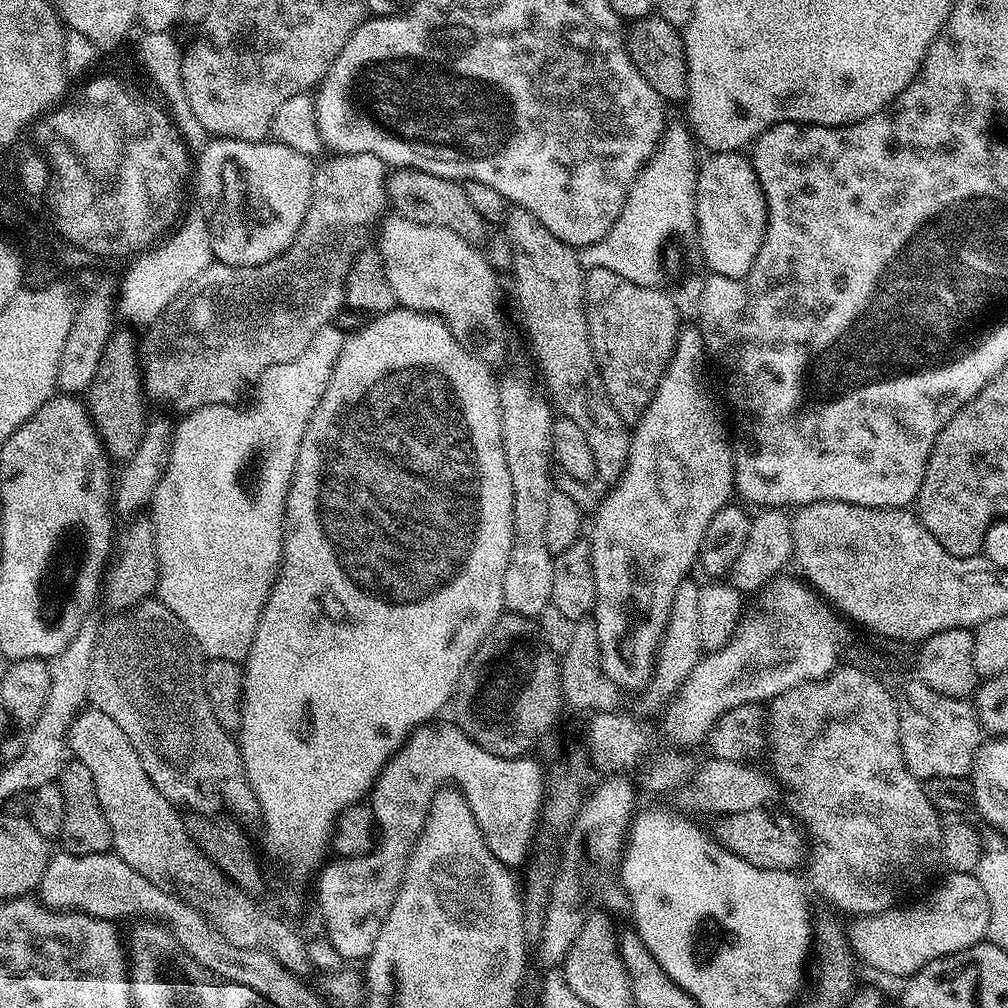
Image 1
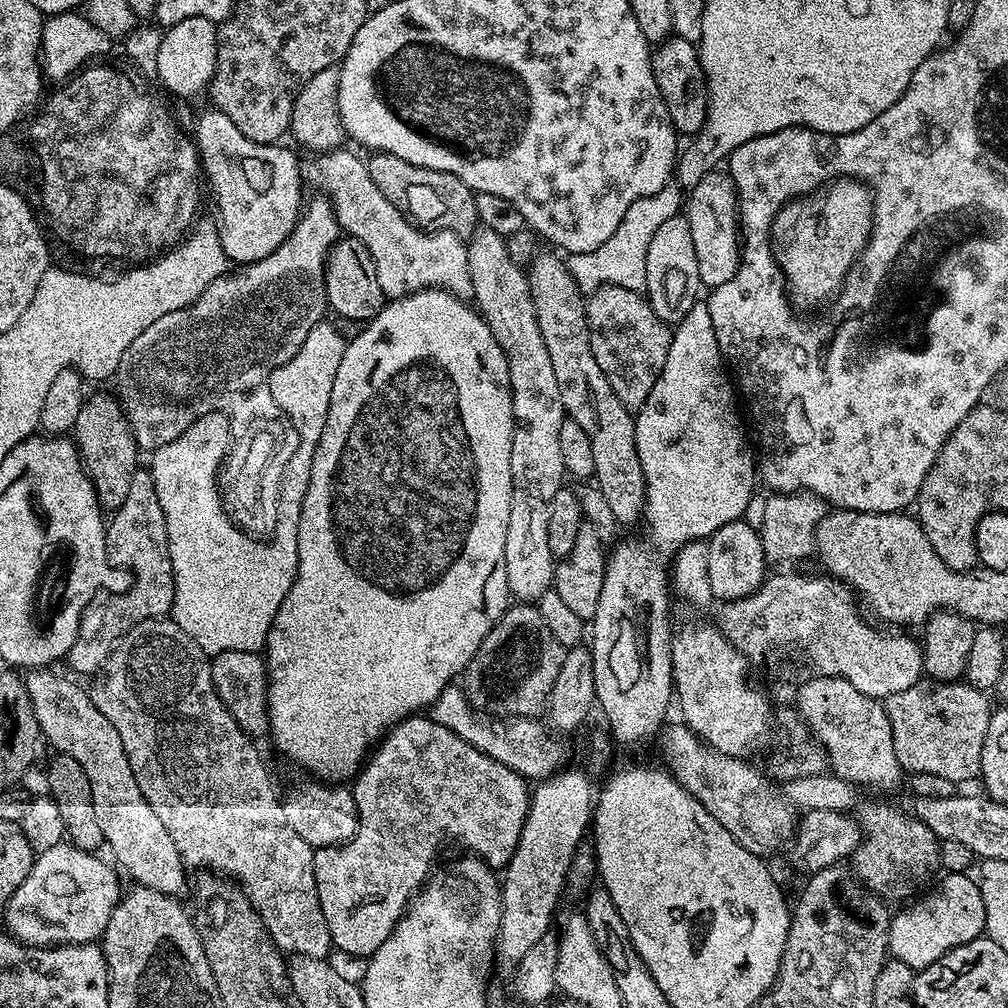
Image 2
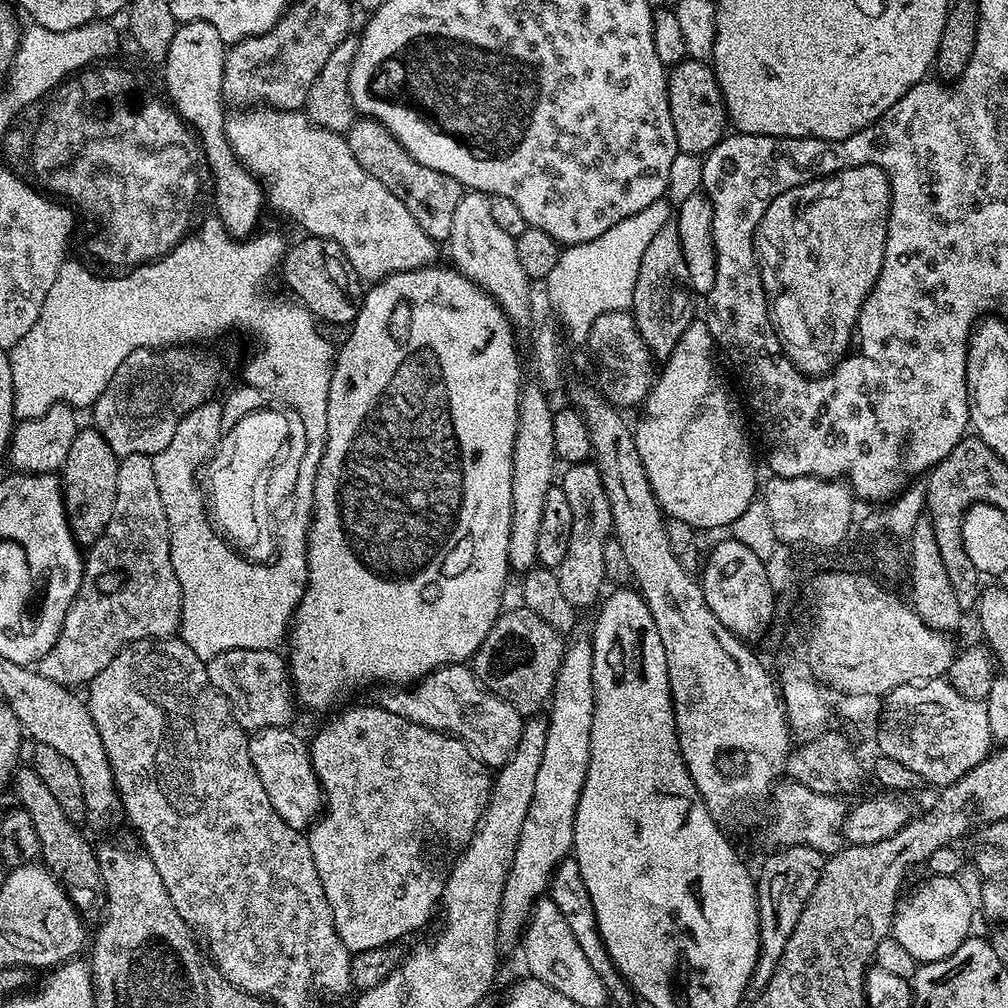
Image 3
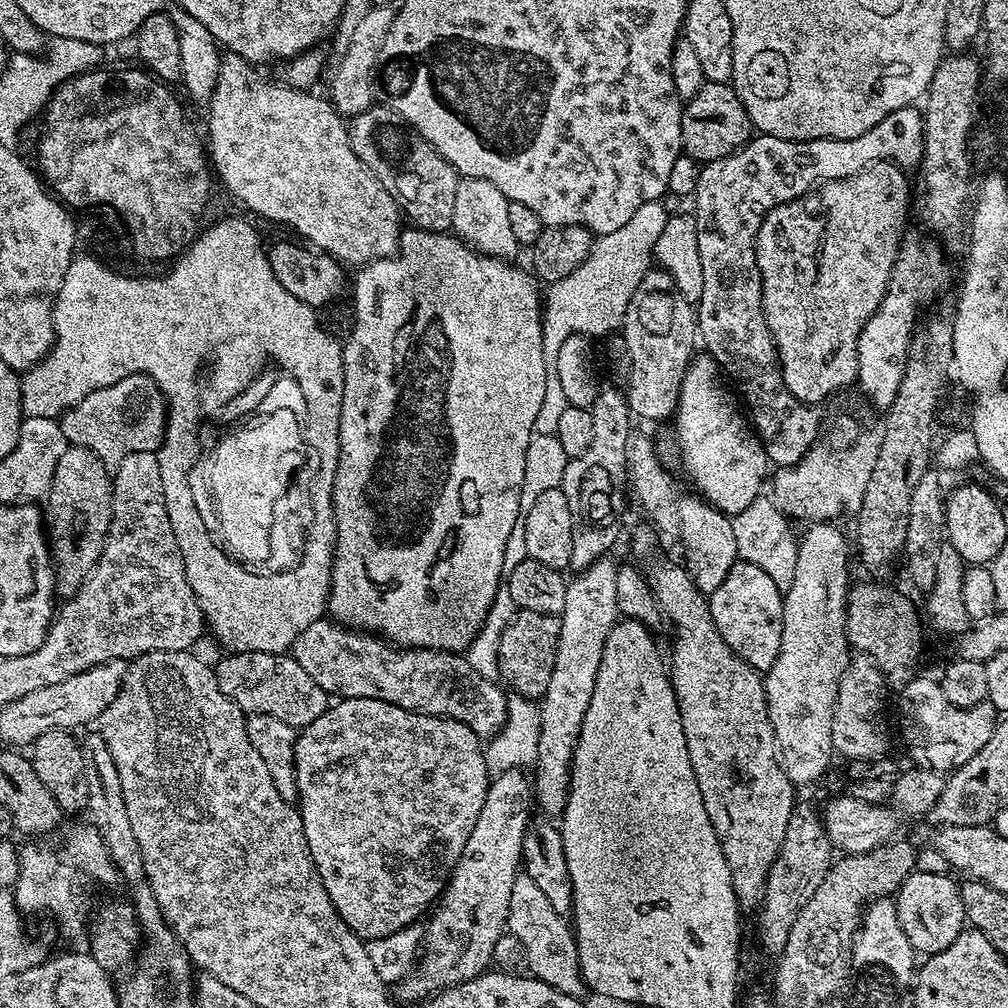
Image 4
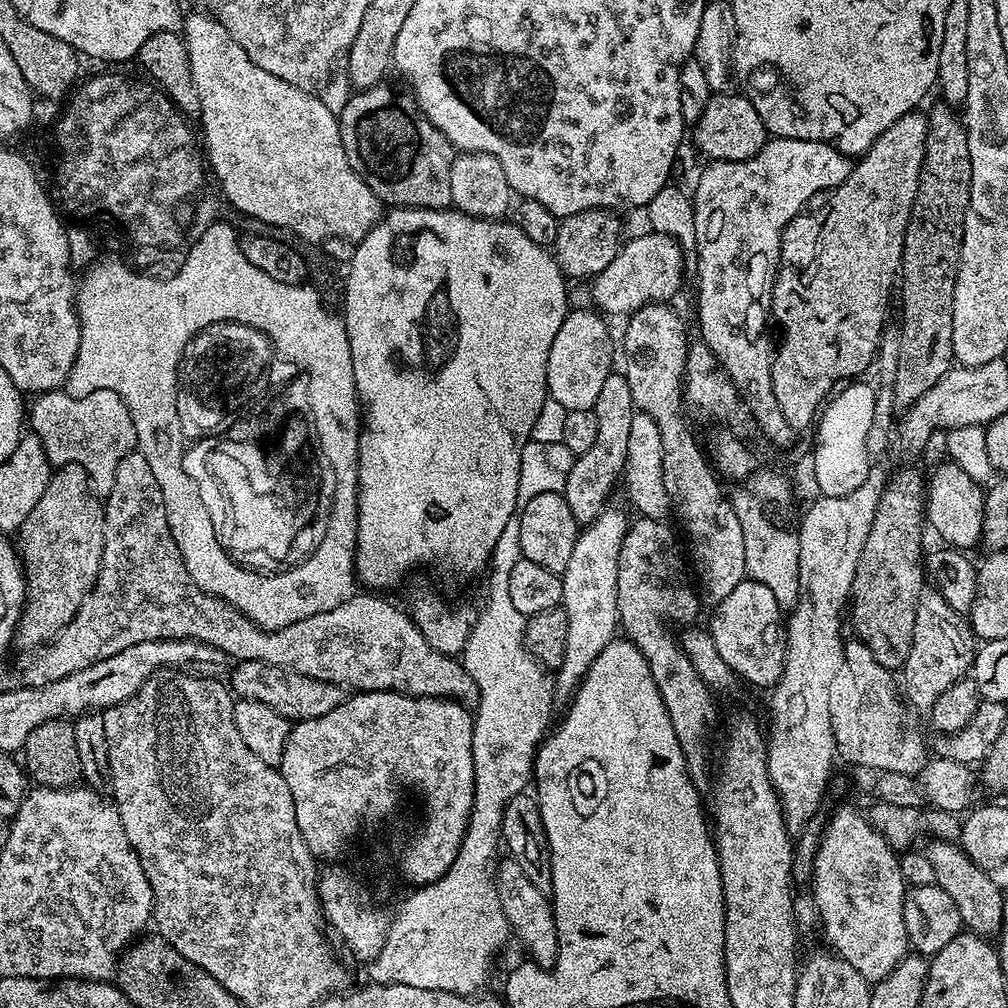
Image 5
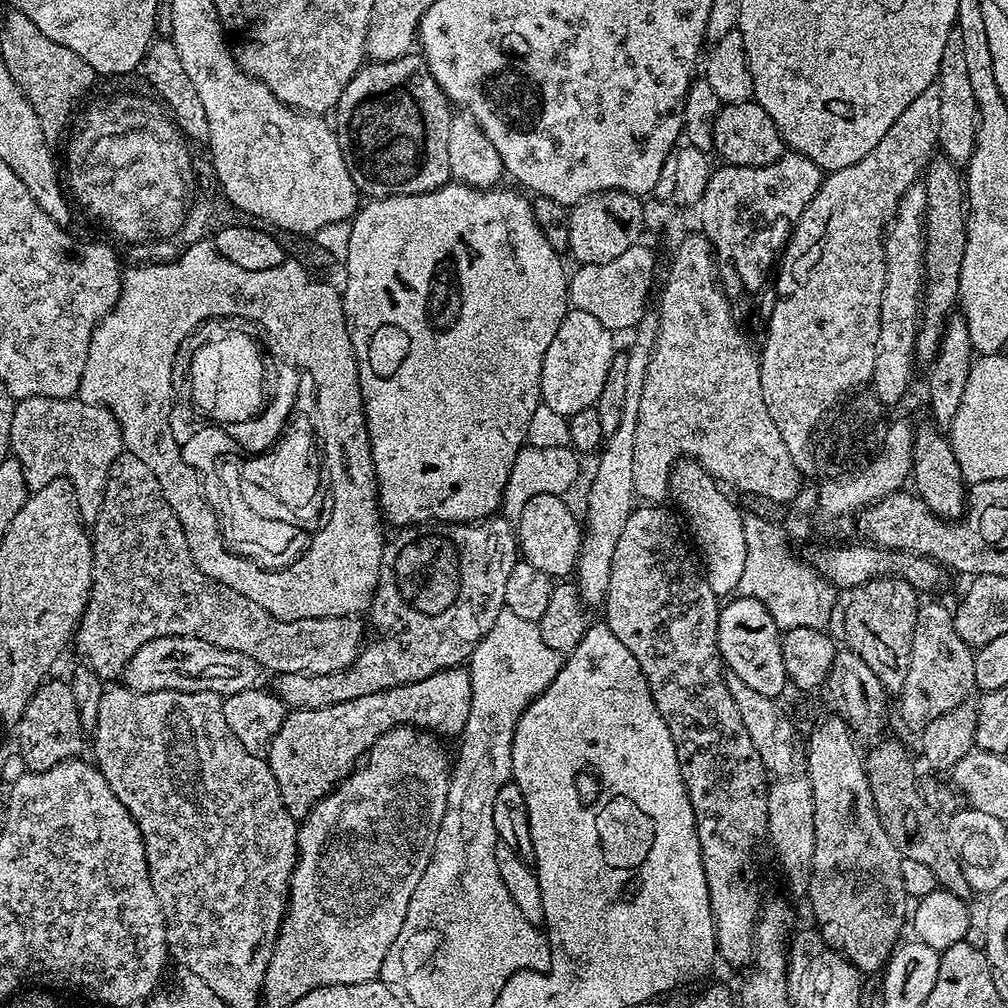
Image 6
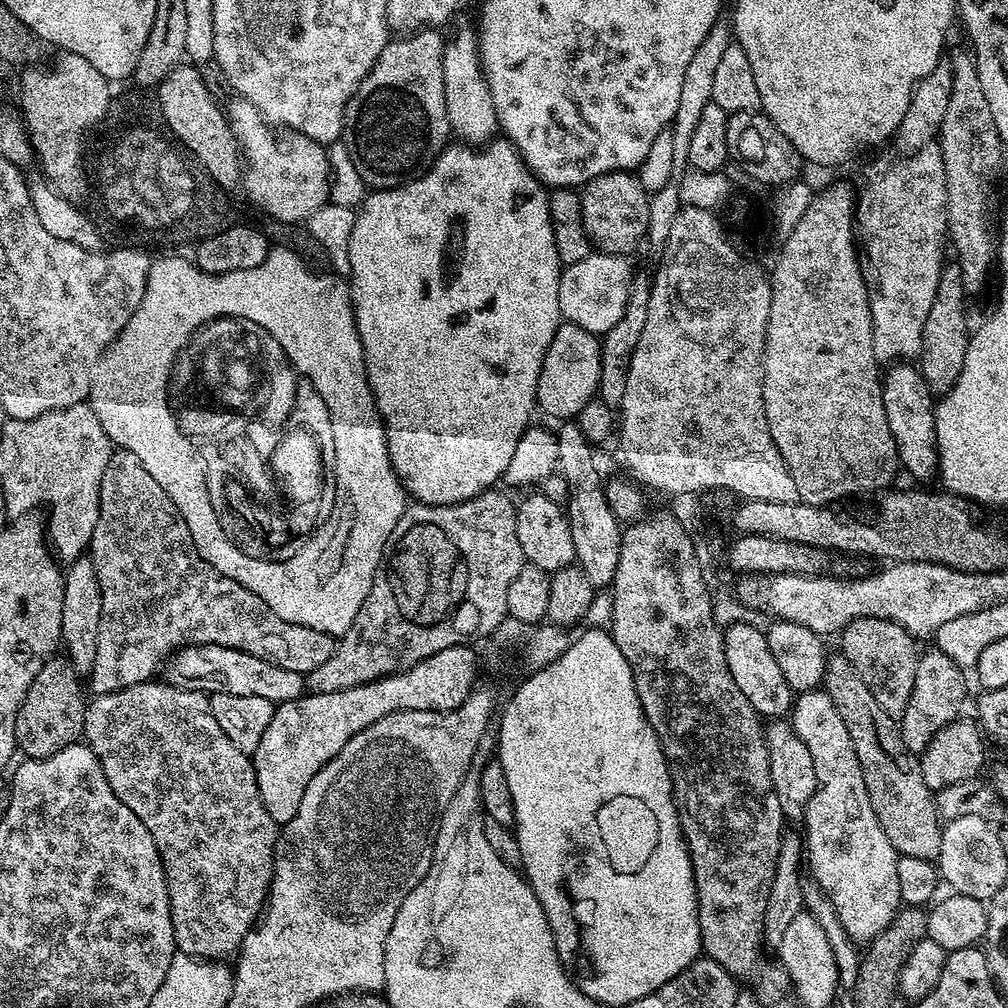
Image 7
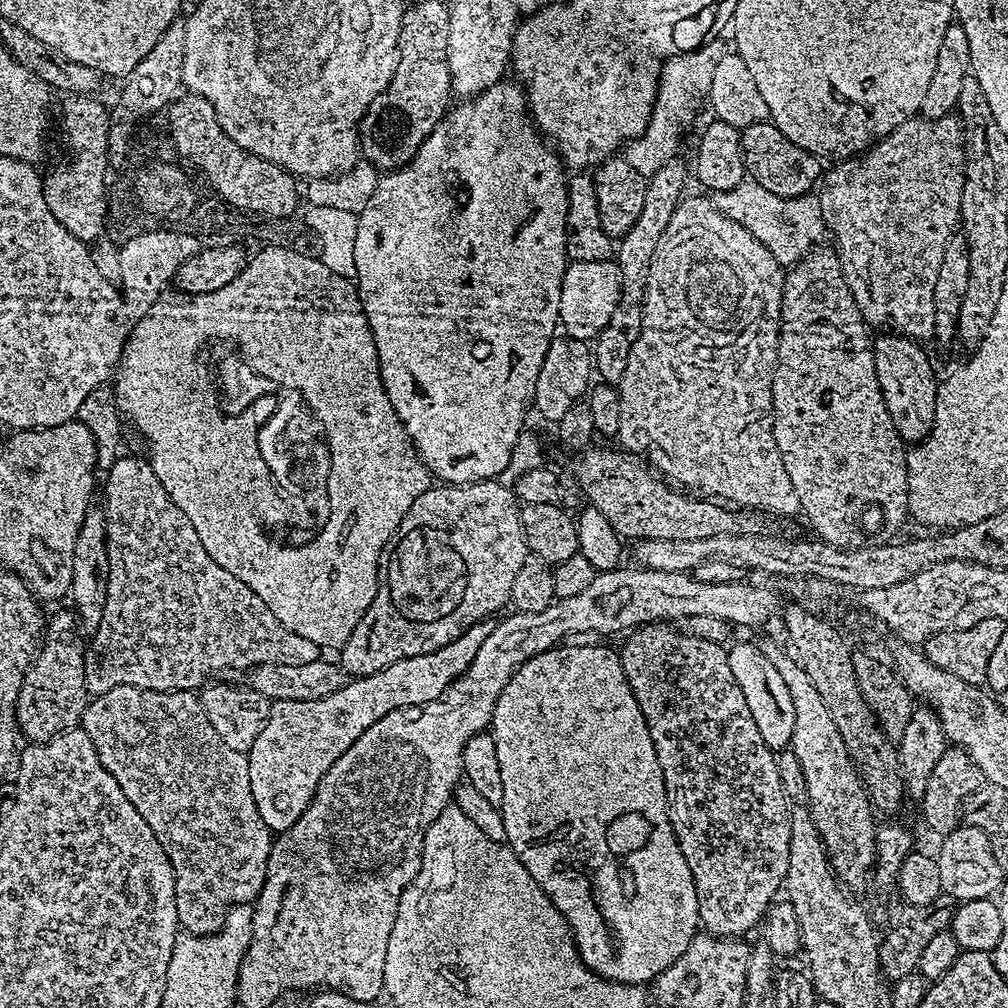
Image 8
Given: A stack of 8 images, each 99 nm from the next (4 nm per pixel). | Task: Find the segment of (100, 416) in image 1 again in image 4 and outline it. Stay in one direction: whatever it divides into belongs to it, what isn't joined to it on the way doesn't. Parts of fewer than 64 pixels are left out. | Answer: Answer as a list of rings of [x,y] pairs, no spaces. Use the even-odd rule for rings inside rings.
[[[70,446],[54,466],[54,482],[46,497],[46,535],[56,569],[56,590],[61,597],[74,595],[94,570],[104,549],[112,517],[110,470],[90,450]]]

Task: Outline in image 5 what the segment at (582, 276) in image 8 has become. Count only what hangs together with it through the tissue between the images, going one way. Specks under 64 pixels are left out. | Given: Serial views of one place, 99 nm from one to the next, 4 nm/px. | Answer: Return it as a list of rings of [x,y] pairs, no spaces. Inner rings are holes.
[[[650,231],[642,237],[631,237],[621,247],[614,262],[591,281],[595,307],[609,317],[624,318],[647,304],[671,301],[671,296],[684,284],[684,259],[684,249],[666,233]]]

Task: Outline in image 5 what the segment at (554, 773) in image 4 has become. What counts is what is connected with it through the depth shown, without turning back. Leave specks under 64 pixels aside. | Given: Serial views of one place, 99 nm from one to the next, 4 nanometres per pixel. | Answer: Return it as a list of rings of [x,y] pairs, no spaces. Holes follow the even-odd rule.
[[[605,506],[598,514],[598,518],[594,518],[588,525],[577,535],[574,542],[574,551],[570,553],[570,563],[566,565],[566,570],[562,574],[562,594],[564,595],[562,607],[566,610],[566,652],[562,658],[562,666],[555,669],[554,672],[554,696],[557,701],[567,701],[569,698],[575,696],[577,688],[584,680],[584,675],[590,670],[590,666],[598,658],[598,654],[602,654],[606,650],[608,644],[613,643],[615,632],[618,632],[618,621],[620,615],[618,614],[618,554],[622,550],[622,542],[624,536],[628,532],[630,523],[630,516],[627,516],[620,508],[612,508],[613,506]]]

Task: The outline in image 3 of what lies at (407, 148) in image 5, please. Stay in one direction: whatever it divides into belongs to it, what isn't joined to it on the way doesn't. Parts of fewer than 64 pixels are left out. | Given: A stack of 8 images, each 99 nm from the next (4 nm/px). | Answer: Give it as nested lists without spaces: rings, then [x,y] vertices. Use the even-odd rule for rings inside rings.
[[[357,118],[350,126],[346,139],[354,158],[358,158],[358,166],[366,170],[386,190],[395,194],[414,214],[416,225],[426,233],[431,240],[437,242],[447,241],[450,228],[454,226],[454,210],[458,210],[458,202],[462,195],[462,185],[450,174],[442,174],[438,170],[430,170],[430,166],[422,166],[411,154],[390,134],[386,126],[367,118]]]

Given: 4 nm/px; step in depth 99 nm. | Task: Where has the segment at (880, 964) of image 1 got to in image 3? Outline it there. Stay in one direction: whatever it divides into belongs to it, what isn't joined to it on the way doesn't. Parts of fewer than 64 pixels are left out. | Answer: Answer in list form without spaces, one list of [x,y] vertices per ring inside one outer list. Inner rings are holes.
[[[929,875],[927,879],[897,903],[890,933],[891,939],[896,940],[902,950],[906,950],[906,954],[913,956],[920,964],[938,962],[954,954],[954,950],[958,950],[958,946],[962,946],[962,942],[973,935],[973,893],[971,896],[954,876],[942,878]]]

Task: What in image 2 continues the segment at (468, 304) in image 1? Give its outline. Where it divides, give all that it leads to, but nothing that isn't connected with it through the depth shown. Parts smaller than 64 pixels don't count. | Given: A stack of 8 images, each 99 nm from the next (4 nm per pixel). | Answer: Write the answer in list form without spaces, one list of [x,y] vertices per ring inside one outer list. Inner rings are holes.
[[[344,151],[322,152],[312,158],[306,164],[306,180],[331,200],[341,229],[370,250],[385,297],[408,296],[423,288],[440,288],[461,298],[471,297],[467,243],[456,232],[421,230],[370,182],[367,163]]]

